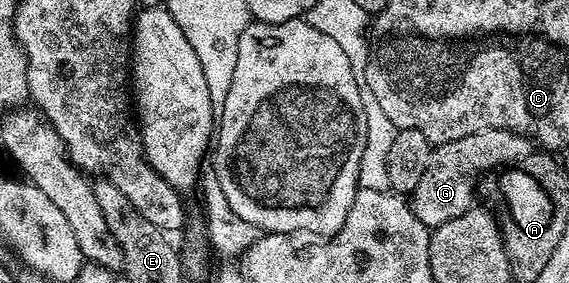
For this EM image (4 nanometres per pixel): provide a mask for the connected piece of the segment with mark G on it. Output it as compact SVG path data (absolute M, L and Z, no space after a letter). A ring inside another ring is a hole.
M477 128L475 134L466 134L464 138L455 138L446 144L436 145L429 159L429 165L419 186L411 194L411 207L415 218L432 230L451 218L459 218L469 208L474 207L473 191L477 188L477 179L492 168L504 170L523 162L535 151L534 141L523 134L498 128Z

